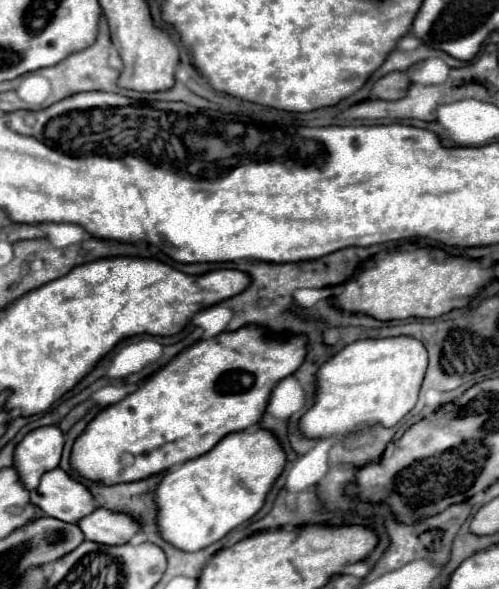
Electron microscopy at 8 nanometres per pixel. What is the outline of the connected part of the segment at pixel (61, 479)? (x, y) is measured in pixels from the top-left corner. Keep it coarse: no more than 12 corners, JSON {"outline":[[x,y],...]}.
{"outline":[[61,467],[41,477],[31,503],[79,523],[95,509],[91,491]]}

